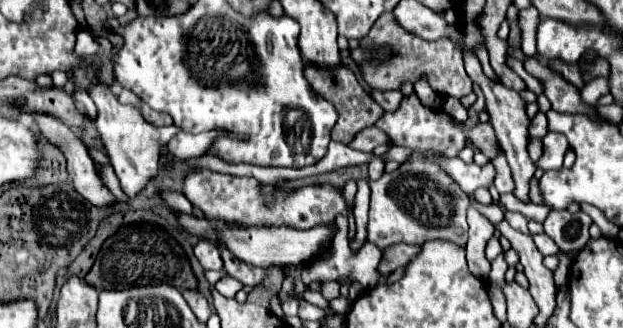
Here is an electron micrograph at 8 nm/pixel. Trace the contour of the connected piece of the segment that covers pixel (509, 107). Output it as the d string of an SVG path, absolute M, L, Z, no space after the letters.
M466 52L464 62L466 62L468 76L474 82L480 84L480 88L482 88L482 92L486 96L486 108L488 108L488 114L490 114L490 124L496 130L496 136L498 136L500 146L502 146L502 150L504 150L504 154L508 158L508 164L512 168L512 176L514 176L514 182L516 182L514 196L518 196L520 200L526 200L528 202L528 182L530 182L532 174L536 172L536 166L534 166L534 162L528 156L528 136L530 136L528 134L528 126L530 126L530 118L526 114L526 102L524 102L524 98L518 92L514 92L514 90L510 90L510 88L506 88L502 84L490 82L482 74L482 66L480 66L478 58L472 56L470 52Z

